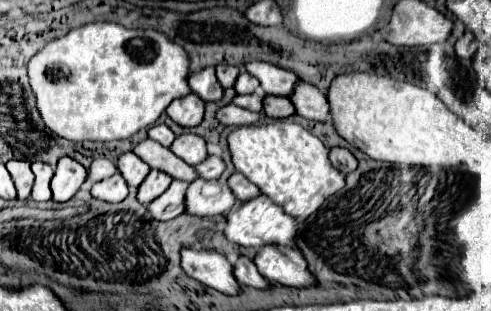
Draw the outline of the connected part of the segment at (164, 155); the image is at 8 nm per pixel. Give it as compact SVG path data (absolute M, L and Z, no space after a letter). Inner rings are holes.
M144 140L134 148L134 154L140 156L146 164L150 164L150 168L158 168L166 174L170 174L176 180L186 180L192 182L198 178L198 172L194 166L190 166L188 162L184 162L182 158L178 158L176 154L172 154L170 148L154 142L154 140Z

